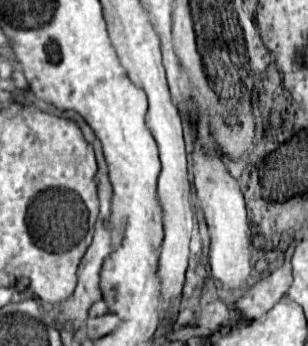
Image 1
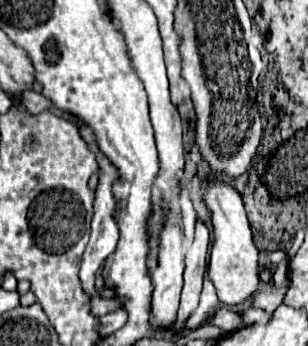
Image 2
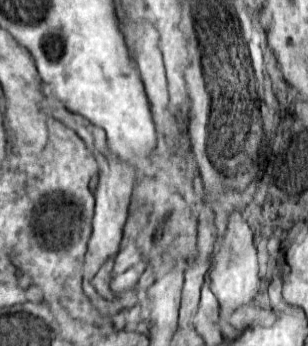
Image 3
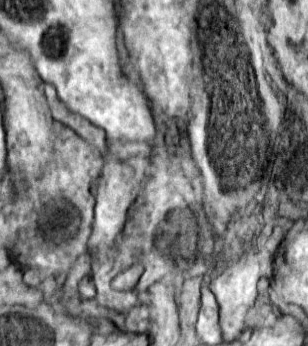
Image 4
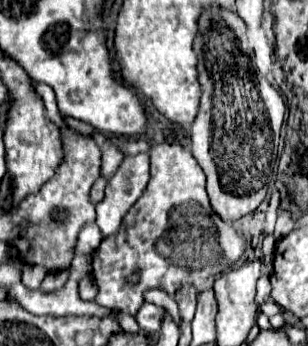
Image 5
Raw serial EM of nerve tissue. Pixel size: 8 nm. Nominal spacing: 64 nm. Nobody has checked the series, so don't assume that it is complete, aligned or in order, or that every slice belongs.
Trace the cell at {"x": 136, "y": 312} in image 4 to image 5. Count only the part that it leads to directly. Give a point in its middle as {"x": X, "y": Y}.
{"x": 150, "y": 317}

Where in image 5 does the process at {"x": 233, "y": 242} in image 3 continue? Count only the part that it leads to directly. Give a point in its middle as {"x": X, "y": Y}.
{"x": 236, "y": 290}

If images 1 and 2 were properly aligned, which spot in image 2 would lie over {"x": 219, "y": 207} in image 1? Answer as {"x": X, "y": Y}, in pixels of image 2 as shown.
{"x": 217, "y": 206}

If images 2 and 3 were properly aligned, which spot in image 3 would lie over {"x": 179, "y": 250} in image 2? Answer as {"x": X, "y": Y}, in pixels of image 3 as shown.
{"x": 182, "y": 250}

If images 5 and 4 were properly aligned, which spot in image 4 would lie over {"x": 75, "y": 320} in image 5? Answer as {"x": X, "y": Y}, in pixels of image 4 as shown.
{"x": 74, "y": 319}

